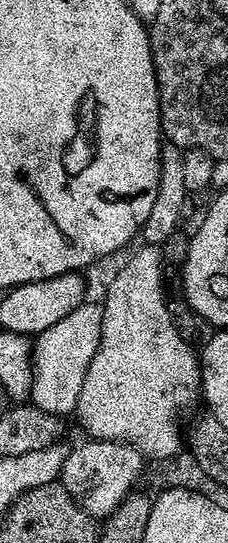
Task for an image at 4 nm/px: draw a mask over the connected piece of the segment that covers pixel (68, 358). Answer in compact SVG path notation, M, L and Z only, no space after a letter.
M91 301L80 304L68 317L38 333L32 347L34 376L30 382L29 396L33 406L59 417L66 417L69 411L71 414L78 406L80 385L101 340L102 309L97 302L94 304Z

